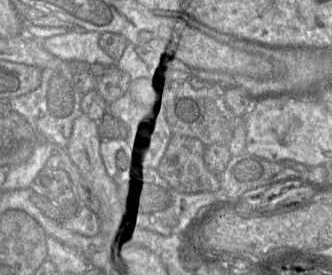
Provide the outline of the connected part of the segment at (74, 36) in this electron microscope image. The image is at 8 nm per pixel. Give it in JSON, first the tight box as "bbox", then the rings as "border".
{"bbox":[42,28,116,67],"border":[[[73,28],[66,34],[43,40],[42,45],[53,56],[66,62],[84,61],[112,67],[116,62],[100,48],[99,36],[97,32]]]}

